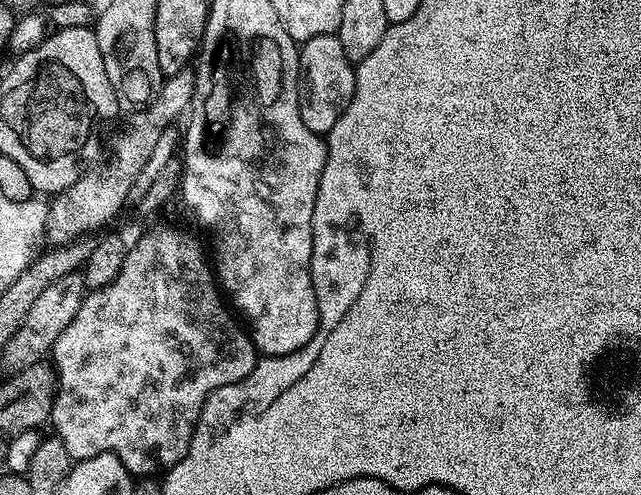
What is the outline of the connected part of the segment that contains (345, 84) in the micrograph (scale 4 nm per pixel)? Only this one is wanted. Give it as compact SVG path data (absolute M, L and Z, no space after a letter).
M322 34L299 45L300 49L300 113L306 130L326 134L346 110L356 85L353 61L346 58L339 35Z

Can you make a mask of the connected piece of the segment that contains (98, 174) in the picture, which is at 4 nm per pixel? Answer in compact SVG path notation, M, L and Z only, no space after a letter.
M185 70L182 72L179 72L178 74L174 74L173 76L167 77L165 79L164 83L161 84L160 89L158 90L158 94L155 96L154 99L149 104L144 105L143 108L133 111L131 113L132 116L129 118L128 121L125 122L124 125L121 126L120 128L120 133L117 134L116 137L113 138L112 140L112 145L109 146L107 145L106 151L89 167L87 172L84 172L80 177L78 178L78 182L74 182L74 186L70 186L66 191L59 193L55 197L56 200L53 202L53 204L50 204L50 207L48 208L48 222L46 225L46 236L53 241L51 243L53 245L59 245L59 244L71 244L81 238L87 237L89 234L87 232L96 232L99 233L101 230L99 228L104 228L107 226L108 223L111 222L112 219L115 218L116 215L119 214L120 211L123 210L123 208L126 208L126 205L128 204L128 195L130 194L130 186L134 186L134 178L138 178L138 173L141 172L142 166L146 166L146 162L148 159L150 159L150 153L153 152L154 146L156 143L158 143L158 138L162 138L162 134L167 130L167 128L173 127L177 122L175 121L176 119L183 117L185 113L189 111L191 102L192 102L192 95L194 94L194 90L196 89L196 77L193 75L191 71Z

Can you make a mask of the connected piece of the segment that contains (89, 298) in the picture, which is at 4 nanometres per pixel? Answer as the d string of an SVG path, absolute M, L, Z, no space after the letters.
M156 228L153 232L146 233L133 248L131 245L127 249L118 278L114 278L114 282L104 288L89 291L84 297L78 314L74 314L74 322L70 322L70 326L66 326L62 334L58 334L58 342L54 342L50 360L56 369L58 387L50 424L51 427L56 427L54 432L58 437L59 447L69 452L73 461L94 458L103 452L112 452L124 463L126 470L136 478L152 478L172 468L183 456L188 455L190 438L202 414L202 406L210 398L210 394L214 394L214 390L222 386L230 386L246 378L256 365L258 353L249 329L245 325L243 328L232 317L231 311L233 312L233 309L229 307L222 295L213 265L204 257L203 246L190 233L183 232L180 228Z

